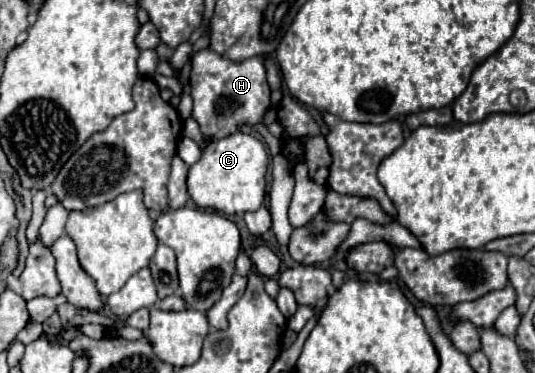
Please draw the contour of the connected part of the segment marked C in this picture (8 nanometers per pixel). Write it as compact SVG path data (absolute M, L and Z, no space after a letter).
M235 132L227 138L211 140L203 150L199 162L189 168L187 192L191 200L203 210L215 210L225 216L253 212L265 200L267 162L269 158L265 146L251 134Z

